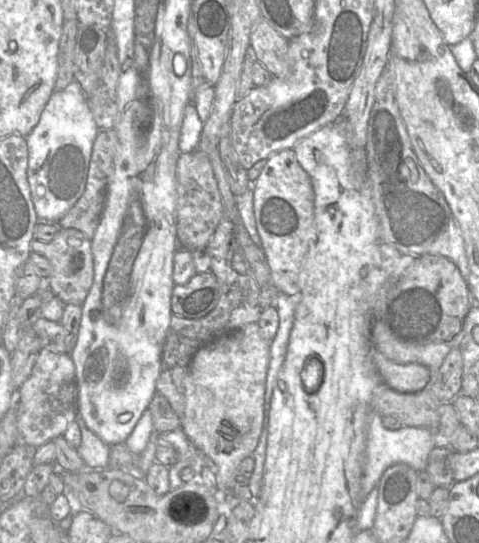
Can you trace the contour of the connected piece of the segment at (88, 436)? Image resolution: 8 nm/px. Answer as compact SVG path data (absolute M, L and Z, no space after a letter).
M79 412L76 413L74 421L78 424L81 432L81 443L76 450L85 465L94 469L107 468L109 445L87 428Z

